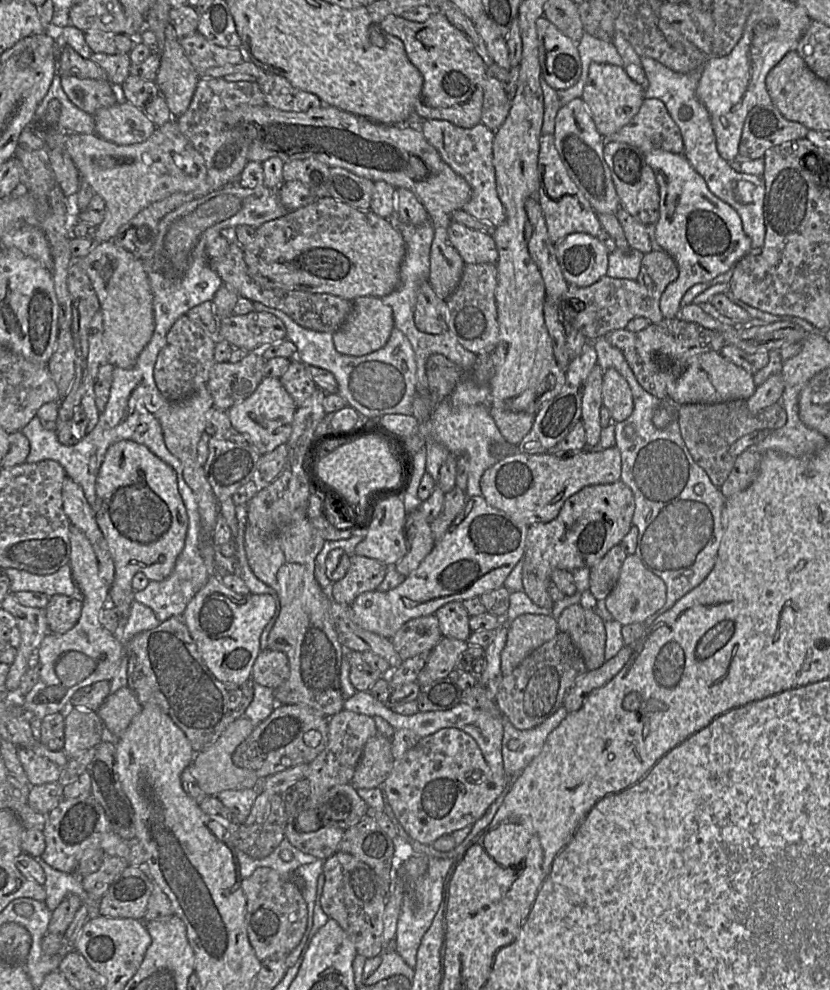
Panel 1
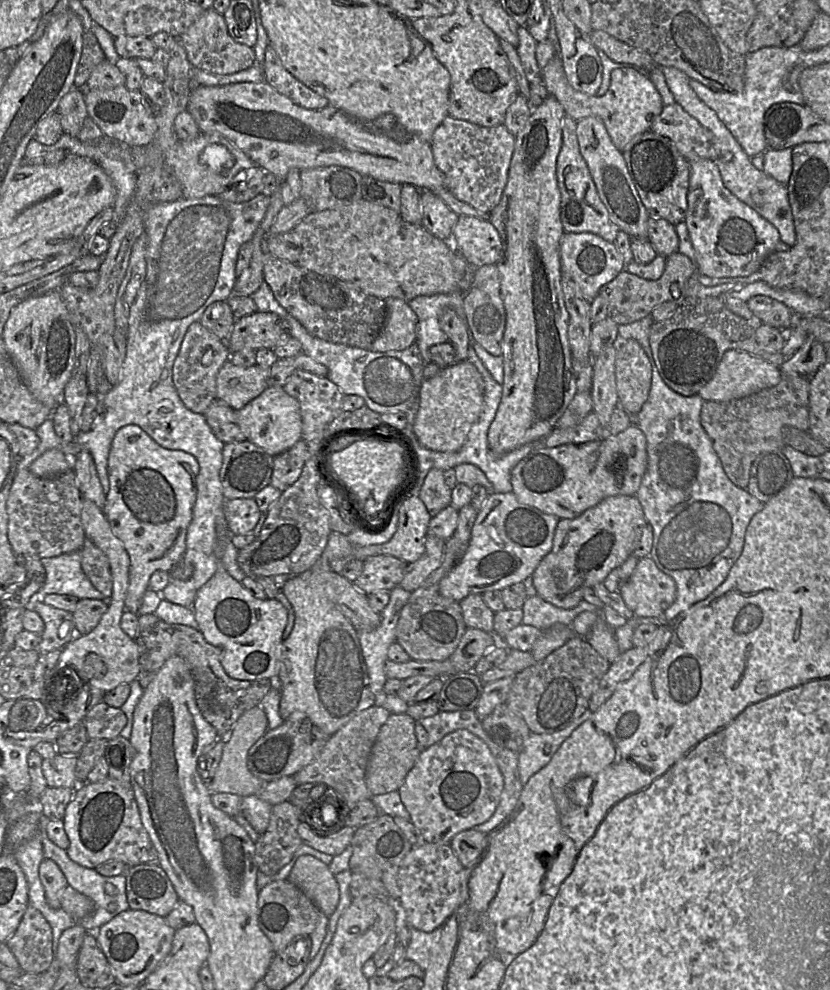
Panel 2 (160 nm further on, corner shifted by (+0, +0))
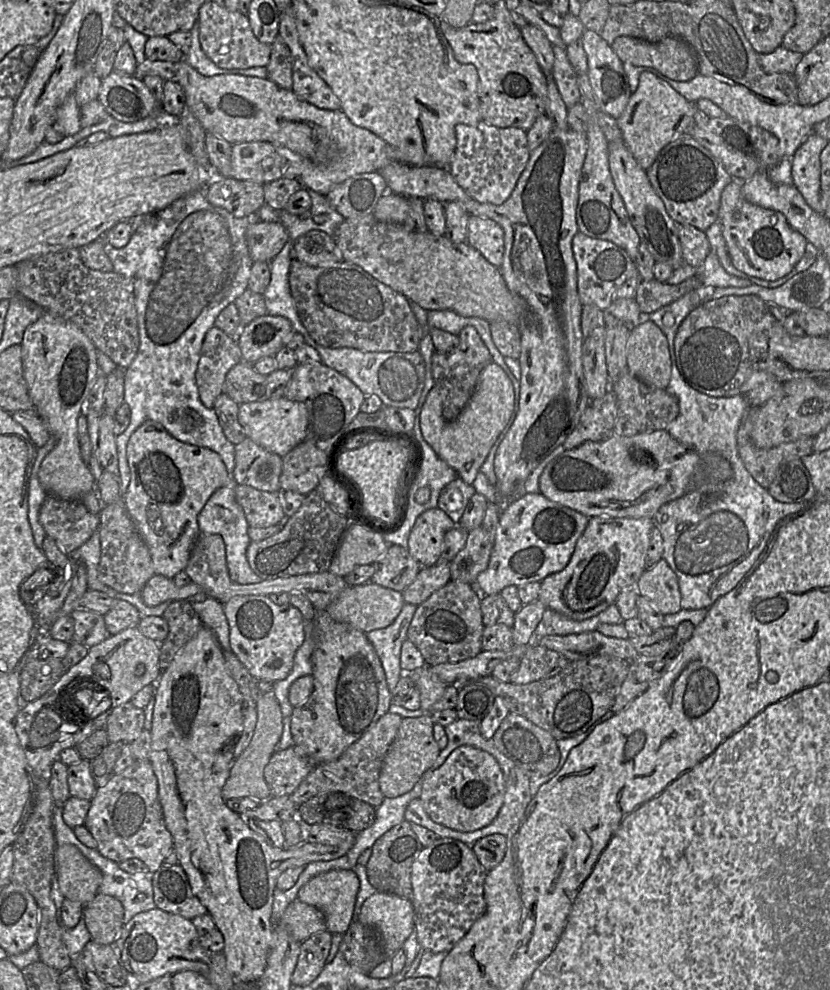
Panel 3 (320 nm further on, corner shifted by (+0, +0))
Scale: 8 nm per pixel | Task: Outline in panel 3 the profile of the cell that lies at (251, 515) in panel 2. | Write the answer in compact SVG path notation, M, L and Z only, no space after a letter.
M236 484L234 491L250 527L266 528L286 519L280 503L280 491L264 492L240 484Z

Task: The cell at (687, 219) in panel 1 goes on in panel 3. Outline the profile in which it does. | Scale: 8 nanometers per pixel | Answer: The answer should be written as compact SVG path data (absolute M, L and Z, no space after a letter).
M733 178L723 189L716 222L721 227L726 250L733 266L745 274L764 280L788 275L805 253L808 241L792 229L785 216L747 202L741 192L742 181Z

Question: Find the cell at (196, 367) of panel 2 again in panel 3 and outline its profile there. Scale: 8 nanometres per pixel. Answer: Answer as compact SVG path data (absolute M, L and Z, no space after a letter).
M217 327L208 330L195 374L199 397L204 406L214 406L217 397L223 393L227 373L241 361L241 350L235 338Z

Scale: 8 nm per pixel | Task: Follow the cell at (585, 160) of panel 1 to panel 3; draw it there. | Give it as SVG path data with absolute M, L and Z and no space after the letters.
M624 141L608 142L609 169L615 188L622 197L629 220L639 235L640 241L648 248L656 262L669 264L673 269L685 264L678 236L678 223L665 209L655 193L646 173L637 163Z

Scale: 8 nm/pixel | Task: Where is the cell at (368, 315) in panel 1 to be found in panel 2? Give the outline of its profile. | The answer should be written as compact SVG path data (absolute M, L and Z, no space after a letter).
M389 298L385 302L385 321L369 350L402 351L416 343L417 316L408 303L401 299Z

